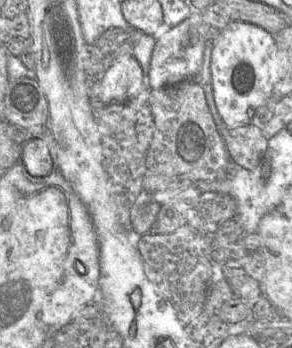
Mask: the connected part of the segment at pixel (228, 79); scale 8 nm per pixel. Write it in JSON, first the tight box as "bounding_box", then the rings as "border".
{"bounding_box":[211,21,276,127],"border":[[[231,21],[221,30],[211,52],[211,80],[216,110],[229,127],[251,125],[275,87],[276,56],[273,35],[245,22]]]}

